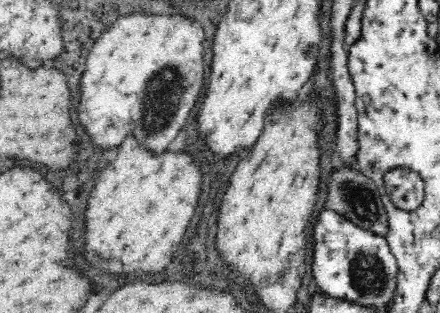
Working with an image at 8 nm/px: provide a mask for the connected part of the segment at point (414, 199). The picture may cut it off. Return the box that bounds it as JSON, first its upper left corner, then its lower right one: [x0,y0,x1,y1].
[382,167,424,209]

